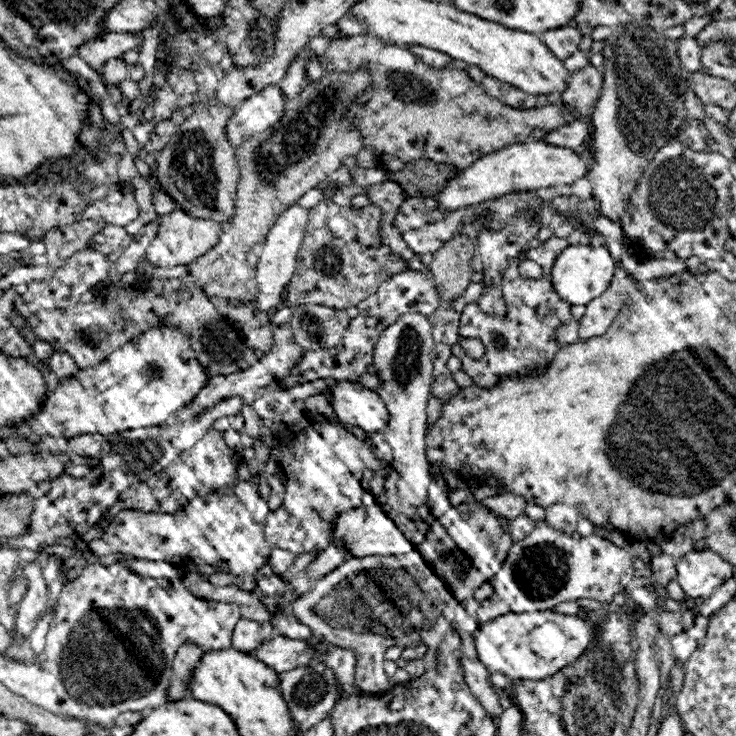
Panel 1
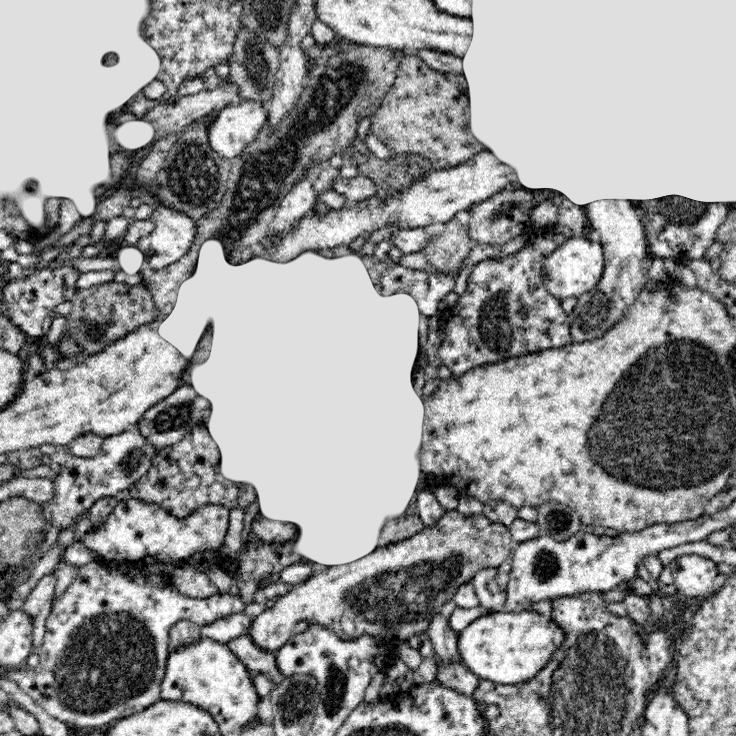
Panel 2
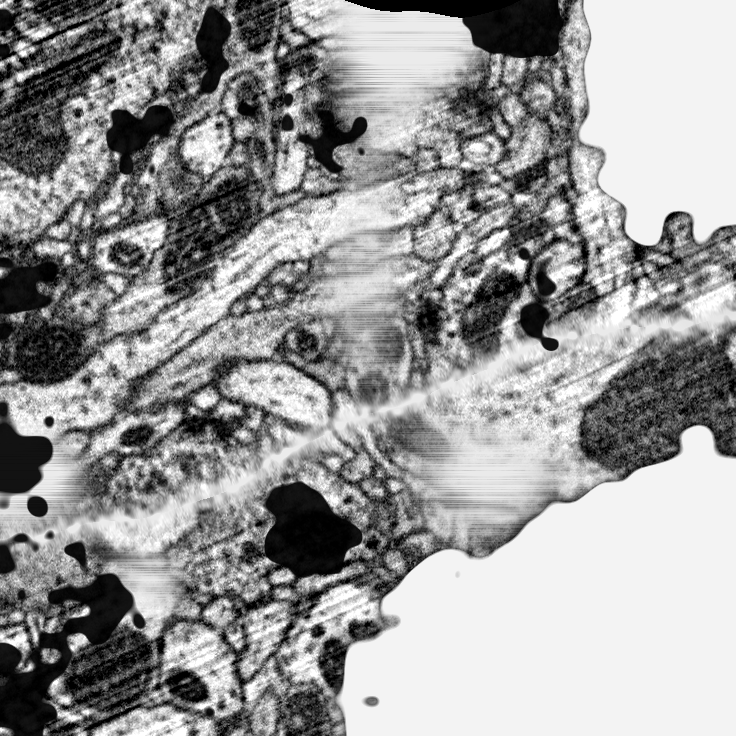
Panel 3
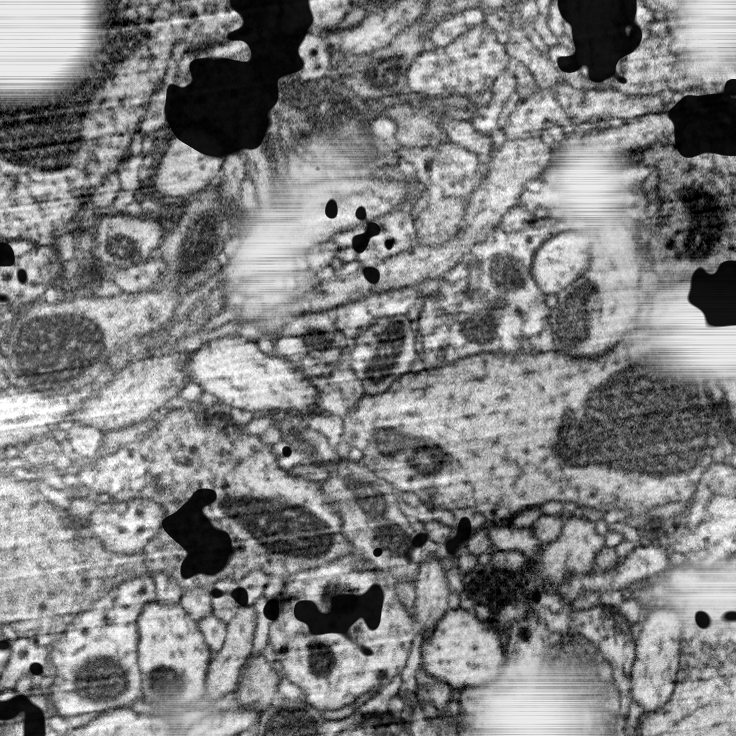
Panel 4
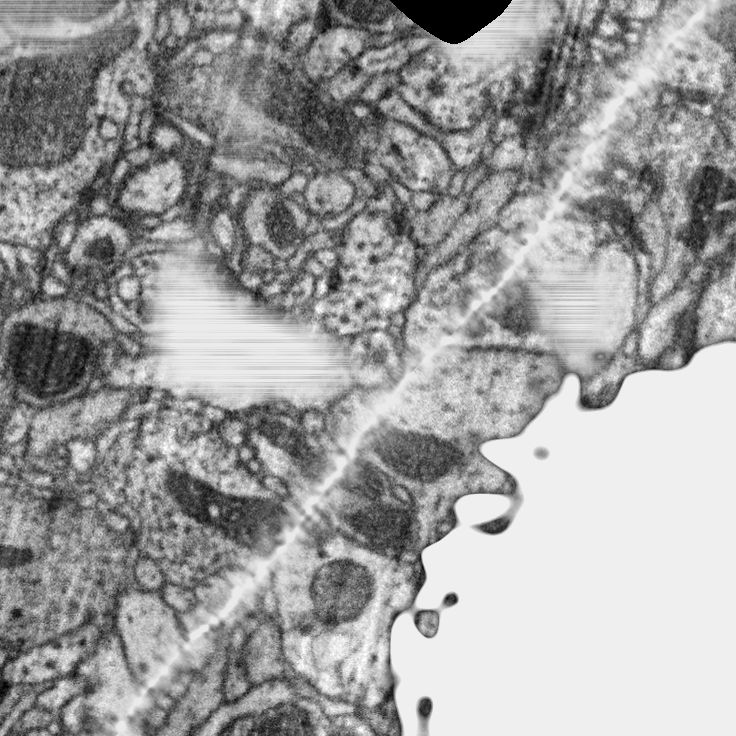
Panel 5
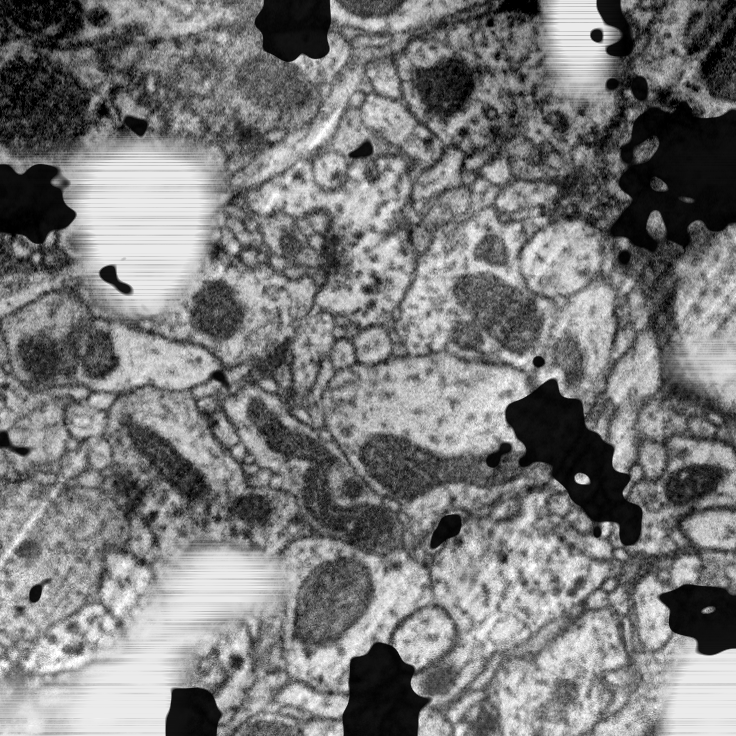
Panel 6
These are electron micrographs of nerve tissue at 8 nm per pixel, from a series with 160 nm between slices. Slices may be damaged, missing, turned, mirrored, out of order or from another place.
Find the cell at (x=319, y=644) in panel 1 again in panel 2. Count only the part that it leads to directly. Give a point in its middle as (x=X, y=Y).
(x=265, y=663)

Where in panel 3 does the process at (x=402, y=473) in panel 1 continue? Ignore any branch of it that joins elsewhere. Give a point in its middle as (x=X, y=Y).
(x=380, y=361)

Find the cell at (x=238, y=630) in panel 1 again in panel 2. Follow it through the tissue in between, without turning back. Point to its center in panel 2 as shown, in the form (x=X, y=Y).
(x=226, y=630)

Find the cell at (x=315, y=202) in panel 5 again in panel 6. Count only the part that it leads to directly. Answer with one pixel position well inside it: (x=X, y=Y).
(x=331, y=169)

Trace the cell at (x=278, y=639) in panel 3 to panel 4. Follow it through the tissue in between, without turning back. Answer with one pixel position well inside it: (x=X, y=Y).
(x=222, y=678)

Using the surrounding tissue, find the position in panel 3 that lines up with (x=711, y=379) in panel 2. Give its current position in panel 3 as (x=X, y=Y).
(x=721, y=375)

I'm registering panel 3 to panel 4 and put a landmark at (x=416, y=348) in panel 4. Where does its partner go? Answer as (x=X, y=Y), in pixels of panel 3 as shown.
(x=406, y=352)

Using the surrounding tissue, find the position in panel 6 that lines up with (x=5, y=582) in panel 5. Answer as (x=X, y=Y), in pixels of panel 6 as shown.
(x=10, y=575)

